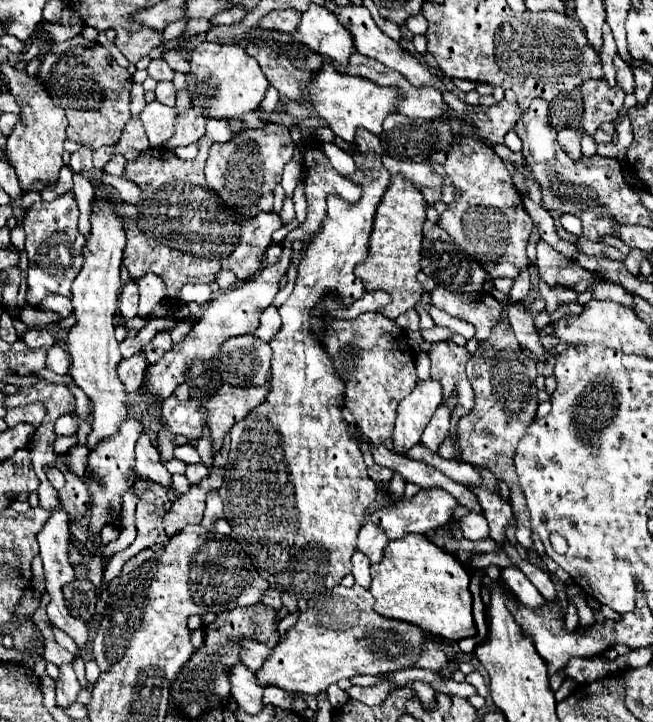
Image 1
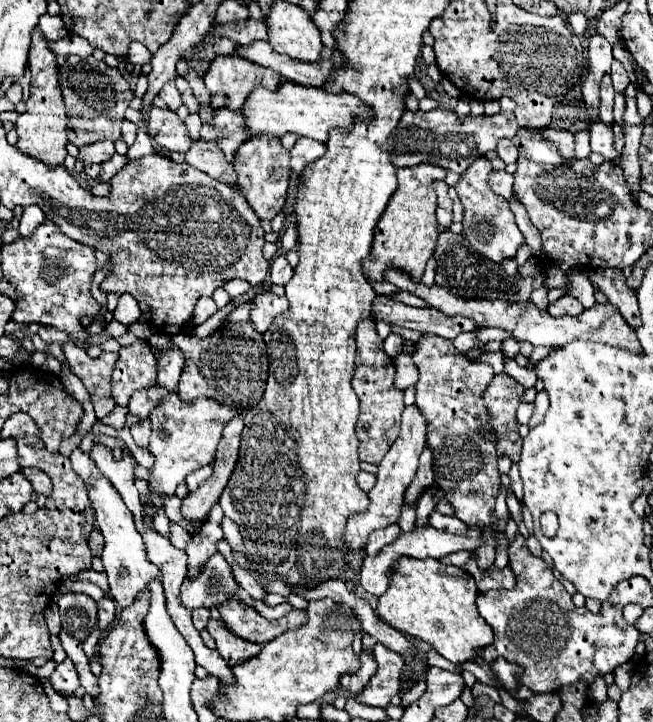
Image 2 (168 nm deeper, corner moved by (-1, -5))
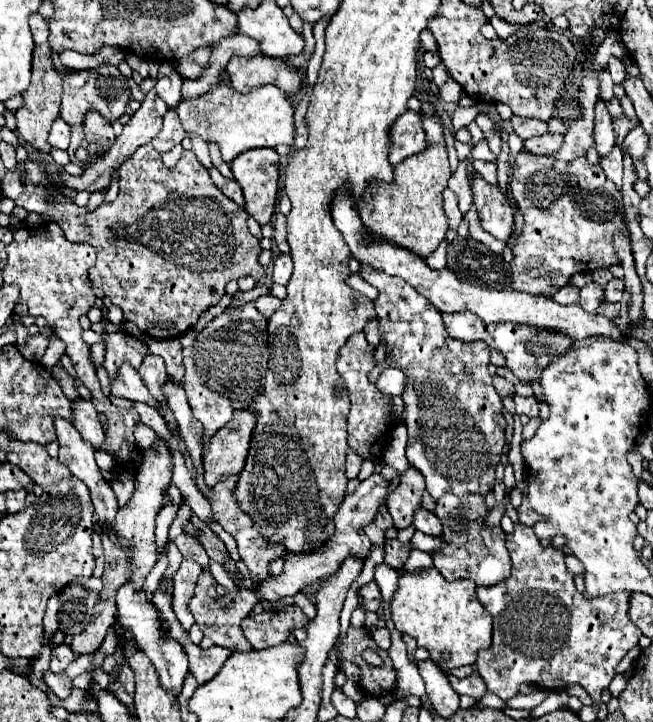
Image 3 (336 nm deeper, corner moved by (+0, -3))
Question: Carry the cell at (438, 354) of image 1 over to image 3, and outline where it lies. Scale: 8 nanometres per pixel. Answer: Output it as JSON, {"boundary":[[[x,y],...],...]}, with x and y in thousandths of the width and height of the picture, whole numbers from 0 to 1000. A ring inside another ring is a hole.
{"boundary":[[[554,368],[551,382],[582,402],[573,418],[582,463],[594,474],[600,507],[622,518],[616,554],[622,565],[622,634],[628,645],[649,657],[652,679],[668,693],[680,684],[704,690],[717,684],[744,687],[757,673],[757,651],[775,612],[772,596],[757,582],[757,573],[772,568],[772,562],[753,537],[747,476],[714,476],[689,468],[674,429],[662,427],[662,421],[619,388],[564,368]]]}

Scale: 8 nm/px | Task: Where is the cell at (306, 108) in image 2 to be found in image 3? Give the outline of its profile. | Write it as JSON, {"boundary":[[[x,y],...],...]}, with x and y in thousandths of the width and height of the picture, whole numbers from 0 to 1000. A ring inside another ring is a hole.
{"boundary":[[[334,116],[325,122],[325,127],[279,139],[270,155],[285,183],[300,183],[315,197],[334,197],[340,219],[346,224],[355,224],[368,211],[383,205],[423,205],[426,199],[450,199],[450,147],[441,133],[417,116],[383,122],[383,127],[377,130],[355,127],[352,119]]]}

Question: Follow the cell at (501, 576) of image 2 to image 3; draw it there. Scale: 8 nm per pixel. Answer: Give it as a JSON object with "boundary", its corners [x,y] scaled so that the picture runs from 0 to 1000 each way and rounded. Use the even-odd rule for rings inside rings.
{"boundary":[[[677,687],[665,706],[668,715],[674,715],[680,726],[677,745],[686,751],[680,759],[662,765],[665,784],[677,792],[683,803],[701,803],[717,801],[729,806],[732,812],[760,812],[769,803],[775,803],[784,792],[781,770],[772,756],[772,734],[769,731],[744,731],[741,717],[747,712],[747,704],[735,687],[717,687],[717,693],[698,693],[698,687]]]}

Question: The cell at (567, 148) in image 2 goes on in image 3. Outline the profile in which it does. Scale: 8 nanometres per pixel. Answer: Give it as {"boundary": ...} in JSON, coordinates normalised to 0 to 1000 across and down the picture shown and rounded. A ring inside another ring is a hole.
{"boundary":[[[839,183],[839,186],[830,186],[830,188],[821,188],[821,191],[809,191],[802,197],[802,205],[812,208],[815,213],[833,213],[833,216],[842,216],[842,213],[851,213],[864,199],[864,188],[861,186],[848,186],[848,183]]]}

